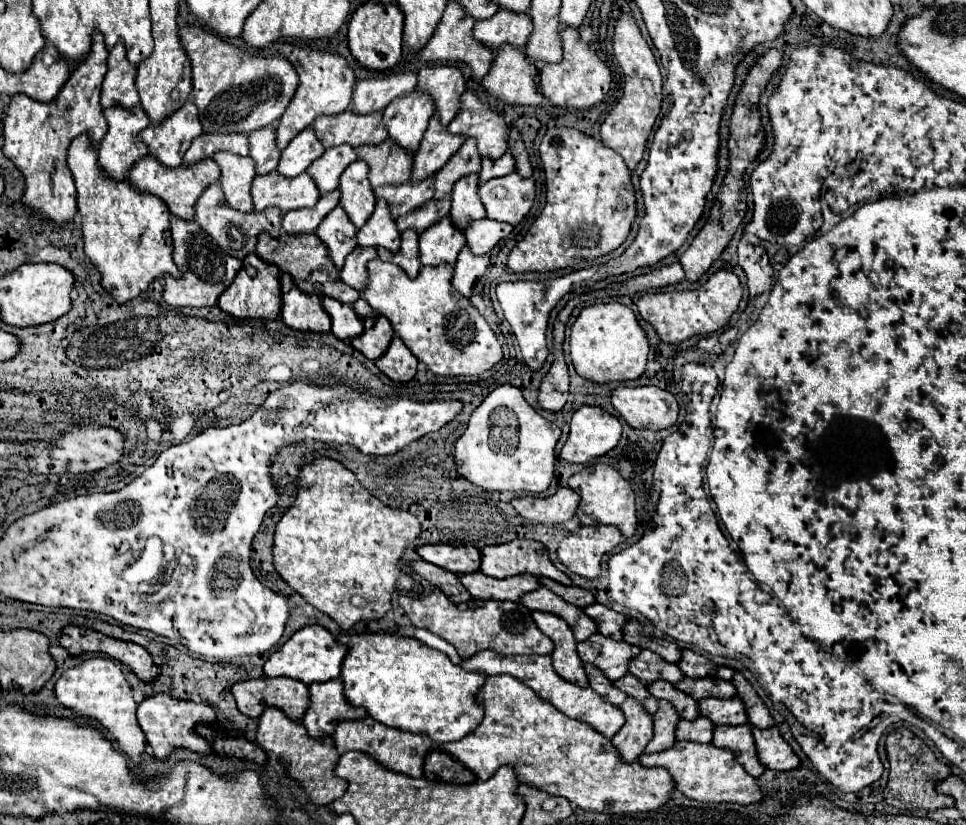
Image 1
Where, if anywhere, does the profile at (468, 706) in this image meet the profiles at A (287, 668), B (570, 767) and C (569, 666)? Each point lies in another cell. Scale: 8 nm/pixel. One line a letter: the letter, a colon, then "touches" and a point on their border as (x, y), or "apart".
A: touches (344, 655)
B: touches (480, 721)
C: apart

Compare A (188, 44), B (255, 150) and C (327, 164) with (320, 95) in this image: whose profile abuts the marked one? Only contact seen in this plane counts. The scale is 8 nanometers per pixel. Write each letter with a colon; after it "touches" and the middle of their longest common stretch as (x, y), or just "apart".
A: touches (296, 85)
B: touches (275, 141)
C: apart

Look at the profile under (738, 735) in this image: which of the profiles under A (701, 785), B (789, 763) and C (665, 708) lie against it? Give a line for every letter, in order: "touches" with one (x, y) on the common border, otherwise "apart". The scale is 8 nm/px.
A: touches (736, 760)
B: touches (756, 749)
C: apart

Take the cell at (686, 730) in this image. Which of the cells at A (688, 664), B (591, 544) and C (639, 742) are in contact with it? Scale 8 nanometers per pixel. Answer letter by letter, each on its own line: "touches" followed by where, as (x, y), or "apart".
A: apart
B: apart
C: apart

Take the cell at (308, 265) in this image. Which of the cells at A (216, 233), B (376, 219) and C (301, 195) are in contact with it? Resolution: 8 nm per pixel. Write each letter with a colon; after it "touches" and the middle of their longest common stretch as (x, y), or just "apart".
A: touches (265, 233)
B: apart
C: apart

